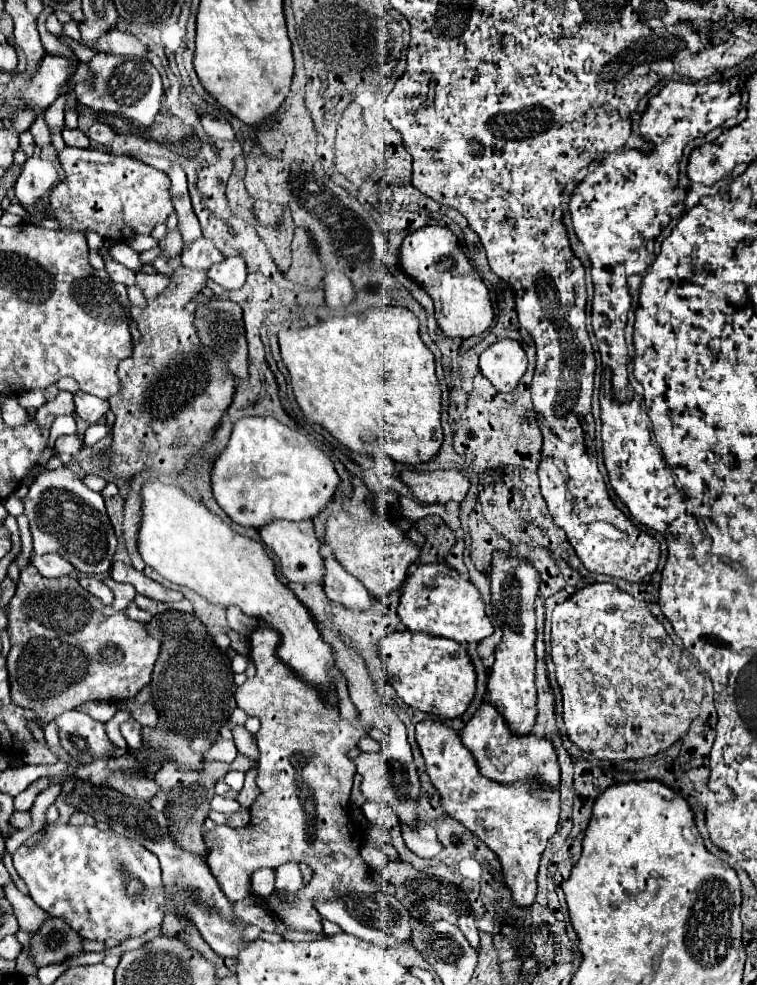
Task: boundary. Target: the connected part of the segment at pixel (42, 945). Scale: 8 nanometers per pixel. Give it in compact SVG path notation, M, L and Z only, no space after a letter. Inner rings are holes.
M48 917L42 927L32 935L28 947L28 955L38 969L46 965L64 963L80 953L84 953L80 933L68 927L66 921L52 917Z

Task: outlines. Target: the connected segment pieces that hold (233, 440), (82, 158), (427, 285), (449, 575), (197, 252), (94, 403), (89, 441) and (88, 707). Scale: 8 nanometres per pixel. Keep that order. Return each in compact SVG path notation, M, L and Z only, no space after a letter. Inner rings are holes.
M246 417L234 425L226 449L212 465L210 481L216 503L234 523L260 529L274 519L316 517L332 499L340 477L330 457L302 433L272 417Z
M66 147L60 151L58 161L66 179L54 187L50 207L54 209L56 219L62 221L64 231L92 229L102 237L124 239L126 233L128 237L150 233L174 213L168 193L168 175L142 161L78 147Z
M428 225L410 233L400 247L400 265L406 275L410 275L432 297L436 321L448 337L468 339L484 333L492 325L494 311L488 289L460 249L456 235L448 227Z
M444 563L418 565L402 587L396 613L400 621L414 633L432 633L458 643L480 643L494 633L494 627L484 611L480 591L470 581L462 579L454 567Z
M200 237L192 245L184 247L180 259L182 259L182 263L186 267L192 267L192 269L210 269L214 263L222 261L224 255L216 249L216 245L210 239Z
M84 391L74 393L74 405L76 405L76 415L88 423L98 423L110 409L106 399L98 399Z
M106 421L105 425L92 425L86 432L83 439L83 442L86 446L92 446L97 441L105 437L109 433L110 423Z
M90 701L90 703L80 705L78 709L88 713L90 717L96 717L96 721L100 721L100 723L110 721L116 715L116 711L118 711L116 703L108 703L108 701Z

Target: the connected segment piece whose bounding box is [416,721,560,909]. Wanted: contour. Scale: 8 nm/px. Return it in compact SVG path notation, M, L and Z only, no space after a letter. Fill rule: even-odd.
M422 721L416 725L416 743L426 761L428 777L440 795L448 817L464 825L472 835L484 841L500 859L504 883L516 907L528 909L536 899L536 873L548 839L556 833L560 815L558 791L528 785L500 785L478 773L474 757L462 745L460 735L444 723Z

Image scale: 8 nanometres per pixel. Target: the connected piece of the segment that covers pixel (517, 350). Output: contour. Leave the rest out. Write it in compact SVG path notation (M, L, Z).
M502 339L480 355L480 371L500 393L516 389L526 371L526 353L518 341Z

